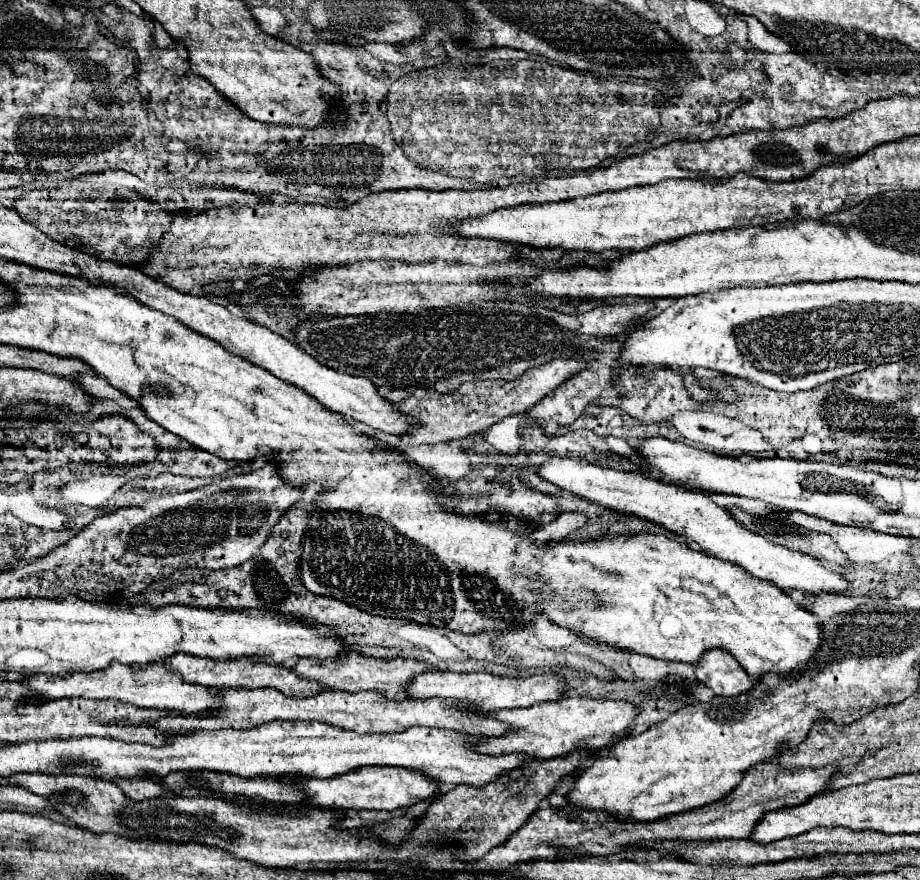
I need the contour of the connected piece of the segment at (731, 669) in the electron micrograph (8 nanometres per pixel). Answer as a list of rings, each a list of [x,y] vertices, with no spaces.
[[[712,650],[702,656],[696,664],[696,678],[718,696],[738,696],[754,686],[744,668],[740,668],[728,652],[720,650]]]

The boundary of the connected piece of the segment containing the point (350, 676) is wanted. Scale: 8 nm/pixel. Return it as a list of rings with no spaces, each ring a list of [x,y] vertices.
[[[348,652],[348,654],[342,654],[340,658],[332,658],[332,660],[308,660],[308,658],[302,658],[290,670],[294,670],[300,678],[318,682],[322,688],[342,690],[342,692],[374,690],[374,692],[382,692],[388,700],[404,700],[406,698],[406,694],[404,694],[406,682],[410,682],[416,674],[428,672],[428,670],[434,670],[434,668],[430,664],[416,662],[416,660],[402,660],[402,658],[378,660],[378,658],[362,656],[358,652]]]

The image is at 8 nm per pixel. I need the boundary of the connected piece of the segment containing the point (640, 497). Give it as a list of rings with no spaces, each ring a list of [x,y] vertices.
[[[550,456],[548,462],[538,466],[538,476],[562,490],[568,490],[574,496],[586,498],[590,502],[598,502],[610,506],[624,514],[634,514],[638,518],[646,518],[664,526],[670,532],[684,536],[688,542],[700,544],[700,548],[716,558],[728,560],[732,564],[742,566],[756,578],[764,578],[774,582],[782,590],[800,590],[812,596],[818,594],[844,594],[850,590],[850,582],[820,564],[818,558],[788,550],[784,546],[776,546],[742,528],[732,514],[712,502],[710,496],[702,492],[688,492],[686,488],[676,488],[672,484],[664,484],[660,480],[652,480],[648,476],[638,476],[632,472],[622,472],[614,468],[604,468],[590,464],[586,460],[576,460],[568,456]]]

